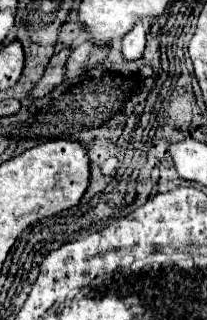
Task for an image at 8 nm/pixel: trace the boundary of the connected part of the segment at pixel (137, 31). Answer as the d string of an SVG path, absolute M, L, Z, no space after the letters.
M150 19L138 21L138 23L122 37L122 53L124 53L124 59L126 59L126 61L134 61L134 59L142 57L144 43L146 43L146 33L150 31L150 25L152 25Z

